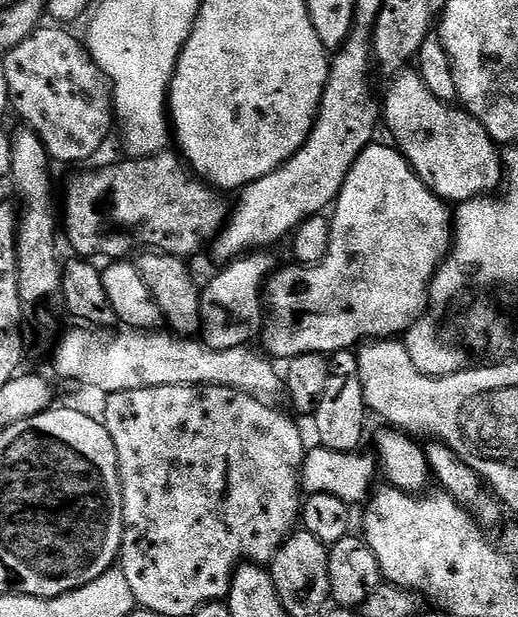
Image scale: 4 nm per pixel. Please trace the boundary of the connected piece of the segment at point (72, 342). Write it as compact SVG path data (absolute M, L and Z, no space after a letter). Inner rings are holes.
M86 325L75 326L75 331L70 331L61 336L57 340L56 346L53 348L54 351L54 371L62 379L75 379L78 383L87 383L90 387L95 387L96 390L102 391L101 393L109 393L111 391L127 391L128 389L148 389L149 387L163 387L164 385L184 385L185 387L231 387L236 389L240 393L248 393L252 397L257 399L264 399L267 401L274 401L274 398L279 394L280 396L284 391L284 379L278 371L273 362L265 354L262 355L258 351L253 351L255 348L253 346L247 345L244 347L233 347L232 349L212 349L206 346L205 343L199 341L194 337L175 337L173 334L165 333L166 335L158 335L154 331L136 331L133 329L122 329L119 330L119 335L110 335L109 330L106 329L91 329Z

